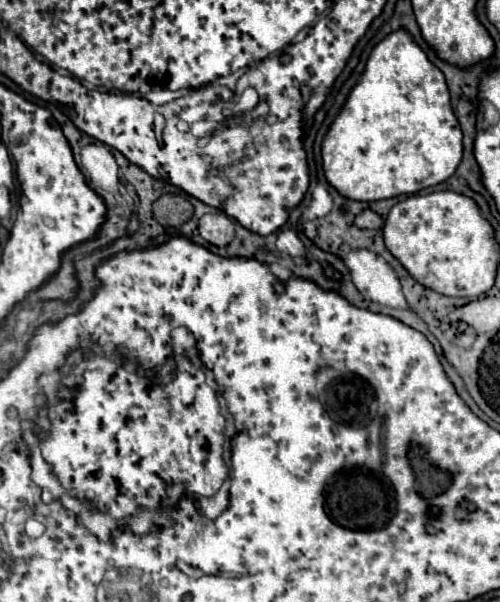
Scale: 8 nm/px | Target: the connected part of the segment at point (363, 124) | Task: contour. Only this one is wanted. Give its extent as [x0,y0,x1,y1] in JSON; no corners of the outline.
[323,31,463,201]

